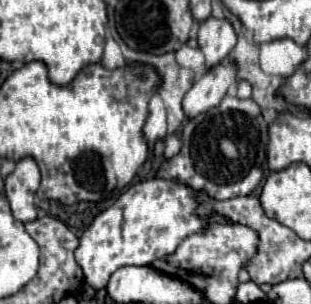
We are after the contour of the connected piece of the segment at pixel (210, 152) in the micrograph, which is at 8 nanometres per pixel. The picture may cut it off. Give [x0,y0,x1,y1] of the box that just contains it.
[157,96,267,200]

